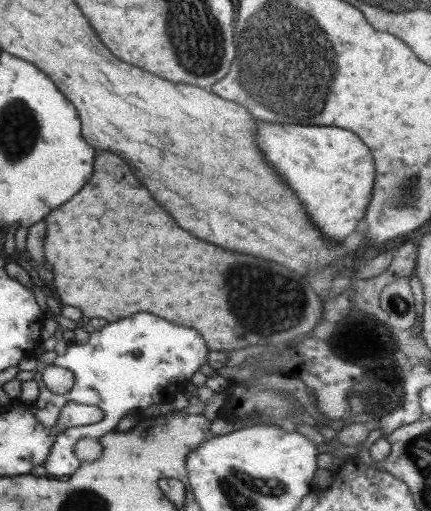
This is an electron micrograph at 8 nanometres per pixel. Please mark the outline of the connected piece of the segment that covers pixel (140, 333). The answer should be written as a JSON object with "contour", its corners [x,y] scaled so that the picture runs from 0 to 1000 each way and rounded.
{"contour":[[[311,614],[306,622],[288,622],[274,630],[260,630],[251,638],[241,638],[232,646],[213,648],[202,659],[202,667],[190,675],[167,669],[155,681],[148,695],[135,695],[123,712],[155,720],[167,728],[172,738],[169,757],[148,771],[125,771],[102,751],[93,748],[97,763],[90,763],[88,781],[70,793],[70,802],[79,814],[111,838],[130,834],[137,824],[139,808],[162,787],[218,795],[239,804],[239,816],[232,826],[195,834],[165,834],[153,843],[144,843],[125,861],[118,873],[116,888],[100,904],[102,916],[111,932],[139,933],[162,932],[188,910],[176,890],[172,890],[172,871],[186,857],[213,855],[230,859],[244,849],[269,841],[274,824],[295,810],[336,798],[343,793],[394,789],[415,765],[436,751],[445,740],[445,732],[480,710],[480,693],[485,681],[473,673],[473,661],[445,646],[445,642],[422,642],[422,638],[404,638],[357,614]]]}

